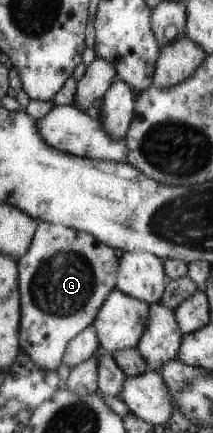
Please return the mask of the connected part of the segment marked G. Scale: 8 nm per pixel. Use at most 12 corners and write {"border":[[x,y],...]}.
{"border":[[38,222],[17,260],[18,346],[57,369],[115,288],[91,234]]}

